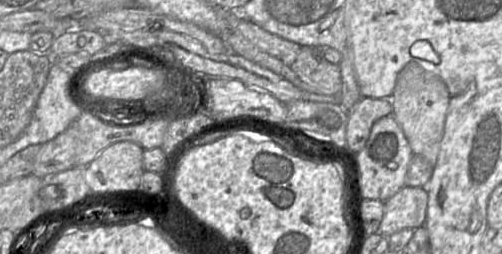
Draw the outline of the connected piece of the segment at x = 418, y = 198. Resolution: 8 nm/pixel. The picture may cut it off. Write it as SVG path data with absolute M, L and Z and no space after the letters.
M404 186L385 201L379 233L388 238L403 229L417 229L424 226L427 204L427 188Z

